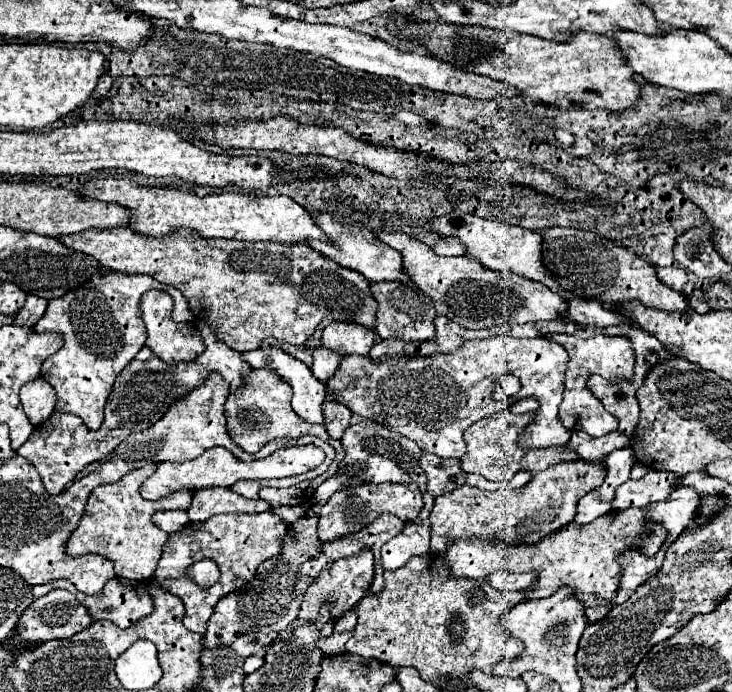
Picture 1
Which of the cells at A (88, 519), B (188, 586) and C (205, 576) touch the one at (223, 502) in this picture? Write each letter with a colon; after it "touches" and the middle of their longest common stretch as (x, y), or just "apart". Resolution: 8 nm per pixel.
A: touches (190, 502)
B: touches (229, 513)
C: apart

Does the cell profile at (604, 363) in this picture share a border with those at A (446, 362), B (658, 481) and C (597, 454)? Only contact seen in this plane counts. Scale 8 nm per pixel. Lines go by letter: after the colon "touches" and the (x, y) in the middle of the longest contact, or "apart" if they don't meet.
A: touches (564, 381)
B: apart
C: touches (594, 436)

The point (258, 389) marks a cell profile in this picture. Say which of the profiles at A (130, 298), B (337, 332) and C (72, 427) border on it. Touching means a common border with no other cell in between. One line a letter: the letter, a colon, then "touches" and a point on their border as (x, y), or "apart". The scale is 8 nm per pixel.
A: apart
B: apart
C: touches (242, 381)

